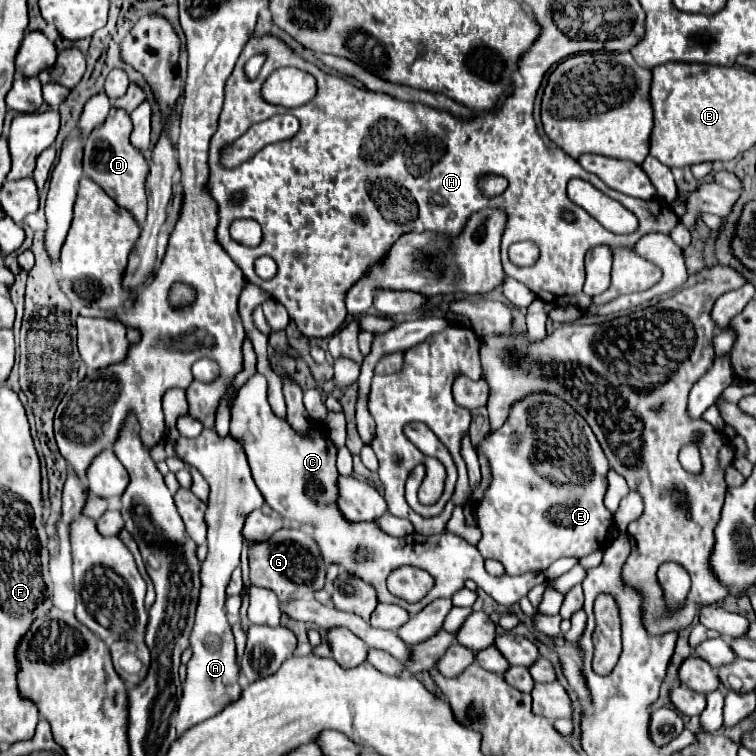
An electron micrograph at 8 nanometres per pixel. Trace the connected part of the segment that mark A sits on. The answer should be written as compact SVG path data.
M204 429L196 439L176 441L176 451L186 463L196 467L210 485L210 503L206 511L208 557L200 569L200 599L196 607L194 627L188 639L192 659L186 665L186 681L182 683L182 699L176 711L176 735L182 735L190 727L218 715L242 693L242 687L238 683L236 645L226 619L224 599L230 575L240 565L244 517L252 509L260 509L264 499L254 485L244 451L240 449L240 445L236 445L236 441L232 441L230 435L226 439L220 439L214 429Z

